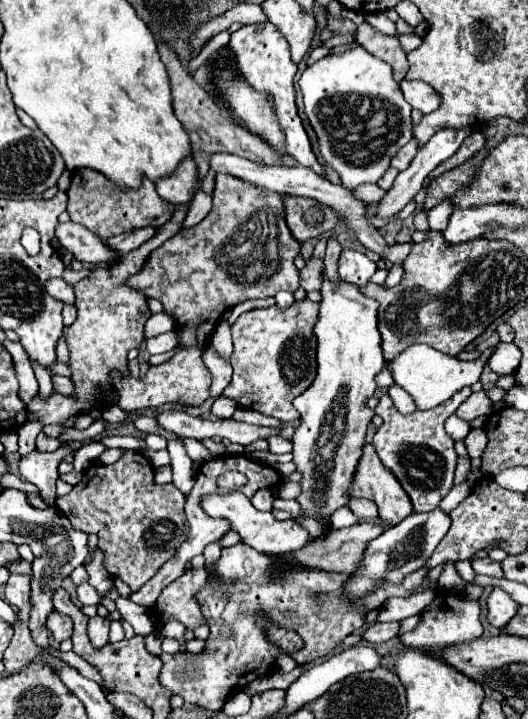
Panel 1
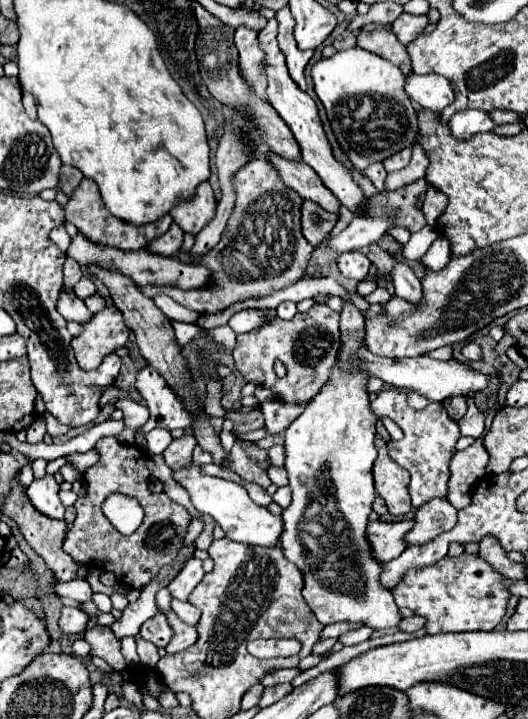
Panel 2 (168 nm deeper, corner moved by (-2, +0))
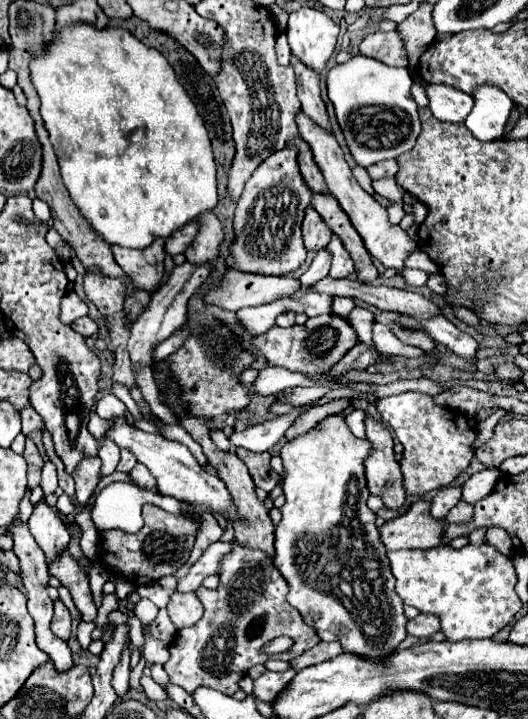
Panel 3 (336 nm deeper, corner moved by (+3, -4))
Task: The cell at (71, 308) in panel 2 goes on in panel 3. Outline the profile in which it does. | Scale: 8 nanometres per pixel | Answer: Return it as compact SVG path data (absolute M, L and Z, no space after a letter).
M83 316L83 318L79 318L77 322L73 322L73 330L79 332L81 336L89 338L89 336L95 336L95 334L97 334L99 326L97 326L89 316Z

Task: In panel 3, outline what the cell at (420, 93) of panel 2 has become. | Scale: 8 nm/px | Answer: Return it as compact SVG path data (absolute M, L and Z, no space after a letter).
M431 84L427 88L427 96L433 116L451 124L463 124L473 106L473 96L443 84Z

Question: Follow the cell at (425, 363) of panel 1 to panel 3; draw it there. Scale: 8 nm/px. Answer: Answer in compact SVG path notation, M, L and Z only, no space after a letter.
M297 410L297 412L291 412L291 414L281 416L277 420L249 426L243 432L233 432L229 436L229 442L235 448L249 448L251 452L265 452L265 450L269 450L273 444L277 444L283 438L285 430L295 422L295 418L299 414L301 412Z

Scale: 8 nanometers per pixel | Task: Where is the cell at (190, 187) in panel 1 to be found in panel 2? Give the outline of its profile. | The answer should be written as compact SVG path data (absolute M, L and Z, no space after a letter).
M202 182L190 200L184 200L182 204L176 204L170 210L170 216L184 232L198 234L200 228L214 216L214 208L214 192L208 182Z

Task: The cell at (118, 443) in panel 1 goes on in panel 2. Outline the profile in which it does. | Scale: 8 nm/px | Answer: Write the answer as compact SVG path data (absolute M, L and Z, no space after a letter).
M46 474L44 478L36 478L32 480L32 484L28 486L26 494L30 498L30 502L34 504L34 508L50 518L64 518L64 506L58 498L58 484L54 480L52 474Z

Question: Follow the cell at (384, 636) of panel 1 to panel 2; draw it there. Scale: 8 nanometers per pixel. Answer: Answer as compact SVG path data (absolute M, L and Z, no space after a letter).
M410 616L410 618L404 618L402 624L398 624L398 630L402 630L402 632L416 632L416 630L420 630L424 626L424 622L426 620L422 616Z

